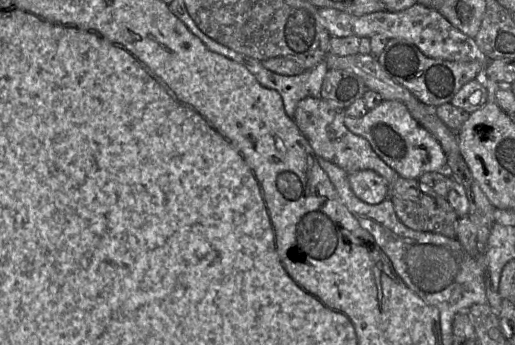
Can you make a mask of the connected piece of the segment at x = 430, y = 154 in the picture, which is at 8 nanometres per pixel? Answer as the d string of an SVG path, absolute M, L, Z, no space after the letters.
M383 100L361 118L347 116L344 124L352 133L365 138L374 152L400 177L419 179L426 172L450 175L440 143L411 116L402 102Z

